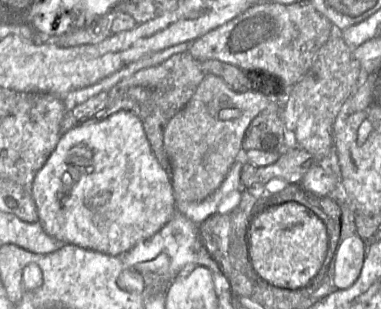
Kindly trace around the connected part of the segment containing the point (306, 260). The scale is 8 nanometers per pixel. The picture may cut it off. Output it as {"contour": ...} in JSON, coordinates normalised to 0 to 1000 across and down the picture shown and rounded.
{"contour":[[[753,654],[664,702],[651,793],[661,864],[685,903],[732,932],[782,935],[803,926],[848,858],[861,806],[858,738],[808,673]]]}

